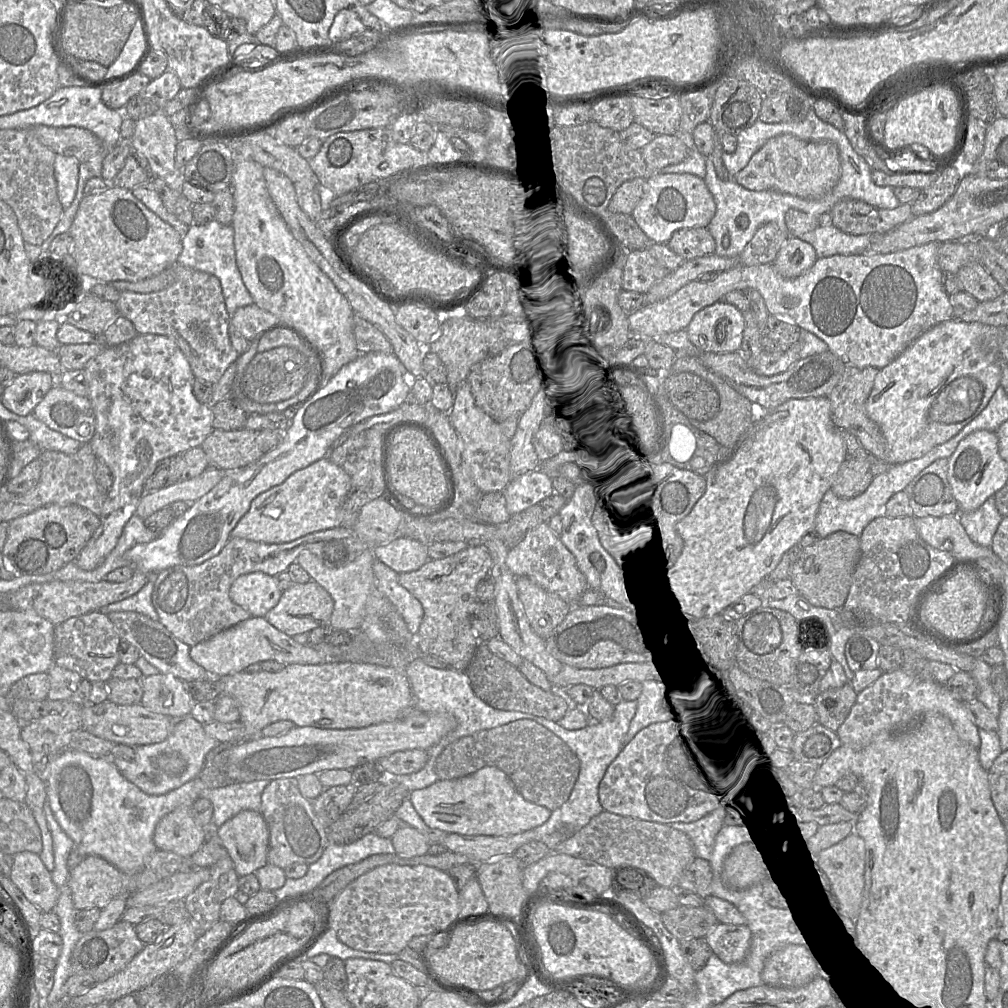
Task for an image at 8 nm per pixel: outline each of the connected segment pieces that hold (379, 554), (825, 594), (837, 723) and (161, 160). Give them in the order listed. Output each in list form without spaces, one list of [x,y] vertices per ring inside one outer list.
[[[401,537],[374,549],[375,559],[397,573],[412,572],[430,559],[428,546],[418,540]]]
[[[836,531],[806,547],[790,566],[789,580],[810,604],[827,609],[841,609],[847,598],[853,573],[860,558],[859,536]]]
[[[850,683],[836,689],[819,693],[812,703],[818,714],[818,722],[833,732],[837,732],[850,713],[857,693]]]
[[[158,111],[135,122],[130,145],[136,154],[147,159],[151,179],[161,178],[171,189],[182,192],[186,180],[183,169],[175,162],[179,140],[180,135],[169,117],[163,111]]]

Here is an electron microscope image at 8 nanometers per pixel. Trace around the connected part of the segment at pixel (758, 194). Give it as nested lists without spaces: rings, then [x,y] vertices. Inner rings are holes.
[[[706,158],[705,184],[711,192],[715,204],[716,213],[708,225],[708,230],[715,240],[715,254],[727,258],[739,258],[746,245],[751,241],[756,231],[767,223],[775,223],[783,232],[789,234],[785,223],[785,215],[790,210],[800,211],[812,217],[820,217],[820,213],[833,208],[835,195],[832,189],[826,195],[817,199],[807,199],[775,190],[751,191],[739,185],[734,179],[723,181],[718,178],[713,162]],[[746,215],[749,219],[748,227],[741,230],[736,225],[736,218]]]

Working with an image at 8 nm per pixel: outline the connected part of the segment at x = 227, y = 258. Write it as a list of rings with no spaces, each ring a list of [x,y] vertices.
[[[216,219],[205,225],[190,225],[187,234],[182,238],[182,251],[178,256],[177,263],[212,274],[219,279],[226,309],[230,317],[238,308],[254,303],[236,264],[232,225],[221,224]]]

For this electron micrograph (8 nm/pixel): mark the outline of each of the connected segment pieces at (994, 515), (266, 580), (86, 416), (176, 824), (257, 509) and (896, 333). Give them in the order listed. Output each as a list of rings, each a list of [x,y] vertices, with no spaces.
[[[991,496],[978,509],[959,512],[958,518],[972,542],[990,548],[1003,516],[996,507],[995,497]]]
[[[263,572],[239,576],[229,590],[231,600],[254,617],[264,617],[278,604],[282,593],[276,578]]]
[[[54,385],[32,414],[50,429],[82,444],[89,444],[95,432],[94,412],[88,397]]]
[[[179,806],[158,822],[153,841],[159,850],[189,858],[205,842],[205,831],[194,821],[192,806]]]
[[[328,457],[291,474],[283,483],[259,494],[239,520],[231,537],[268,544],[292,542],[321,530],[340,527],[343,503],[350,489],[349,475]]]
[[[928,243],[890,254],[834,255],[818,259],[807,272],[794,279],[786,279],[778,274],[773,263],[756,266],[738,265],[719,273],[710,282],[693,281],[672,296],[626,315],[628,338],[659,338],[668,333],[686,330],[692,318],[700,310],[721,301],[729,292],[751,288],[757,290],[763,297],[768,315],[783,317],[801,329],[811,332],[824,341],[829,351],[846,365],[882,369],[895,360],[920,335],[954,318],[950,297],[943,288],[944,272],[938,263],[940,244]]]

